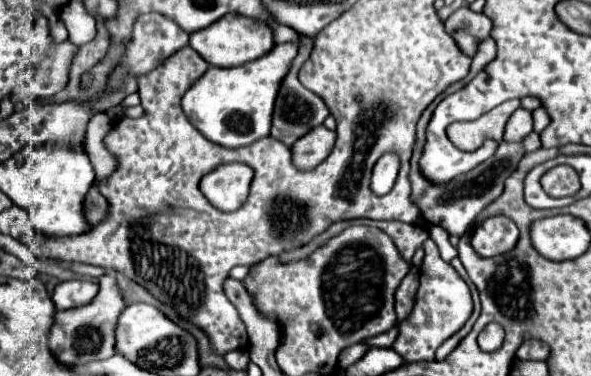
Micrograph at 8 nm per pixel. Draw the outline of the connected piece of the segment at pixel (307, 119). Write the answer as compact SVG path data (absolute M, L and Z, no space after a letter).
M301 37L301 45L299 45L299 53L293 59L293 65L289 67L289 73L285 75L285 81L281 83L281 89L277 93L277 101L275 101L275 111L273 111L273 127L271 127L271 135L285 143L287 147L291 147L299 137L303 137L305 133L309 133L313 127L321 125L323 119L329 115L327 105L309 89L305 89L303 85L299 85L297 81L297 73L301 69L301 65L309 59L311 55L311 47L313 47L313 39L311 37Z

